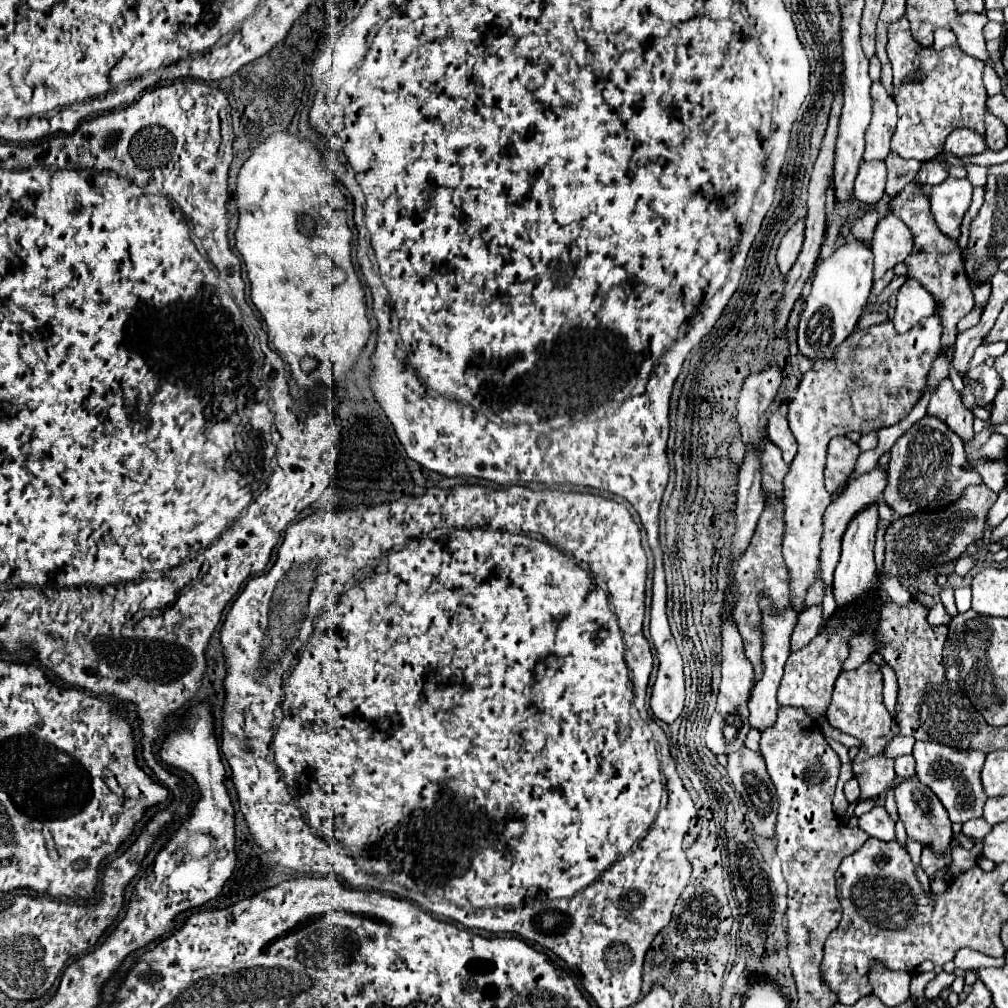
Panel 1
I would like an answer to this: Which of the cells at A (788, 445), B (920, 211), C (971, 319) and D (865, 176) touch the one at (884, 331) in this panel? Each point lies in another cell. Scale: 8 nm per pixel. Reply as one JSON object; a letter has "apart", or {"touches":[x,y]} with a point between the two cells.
{"A":{"touches":[793,438]},"B":{"touches":[940,352]},"C":"apart","D":"apart"}

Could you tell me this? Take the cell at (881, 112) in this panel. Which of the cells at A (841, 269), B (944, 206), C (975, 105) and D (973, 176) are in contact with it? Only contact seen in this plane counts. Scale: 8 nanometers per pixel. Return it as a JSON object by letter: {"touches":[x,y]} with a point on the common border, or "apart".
{"A":"apart","B":"apart","C":{"touches":[896,122]},"D":"apart"}

